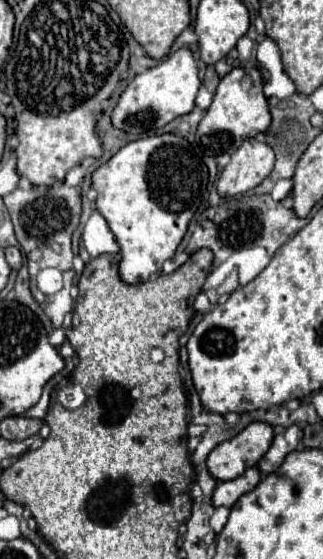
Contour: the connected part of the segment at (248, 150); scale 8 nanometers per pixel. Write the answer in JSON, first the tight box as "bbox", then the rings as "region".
{"bbox":[217,139,275,197],"region":[[[247,139],[233,155],[229,165],[221,171],[217,191],[221,197],[235,197],[255,189],[271,171],[275,155],[261,139]]]}

